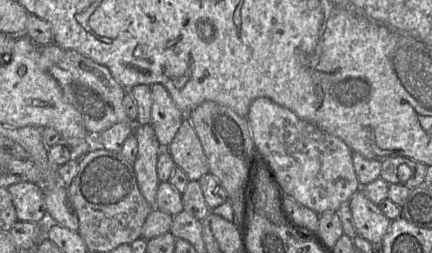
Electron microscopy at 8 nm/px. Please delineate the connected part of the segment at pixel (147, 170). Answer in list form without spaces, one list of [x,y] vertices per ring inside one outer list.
[[[151,123],[135,125],[133,134],[138,142],[137,156],[133,162],[137,184],[153,209],[156,208],[156,193],[160,183],[157,175],[157,160],[163,148],[157,141]]]

